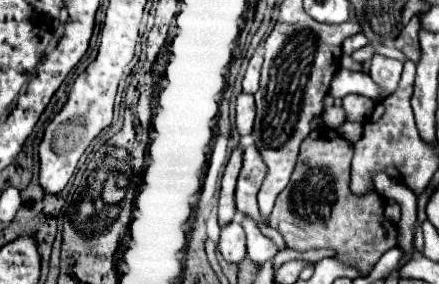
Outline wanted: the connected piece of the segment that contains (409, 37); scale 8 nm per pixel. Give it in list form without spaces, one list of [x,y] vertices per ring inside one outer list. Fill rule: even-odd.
[[[415,16],[399,34],[399,38],[395,40],[395,48],[399,48],[411,62],[419,62],[419,54],[415,54],[415,40],[417,40],[417,32],[419,32],[419,18]]]

